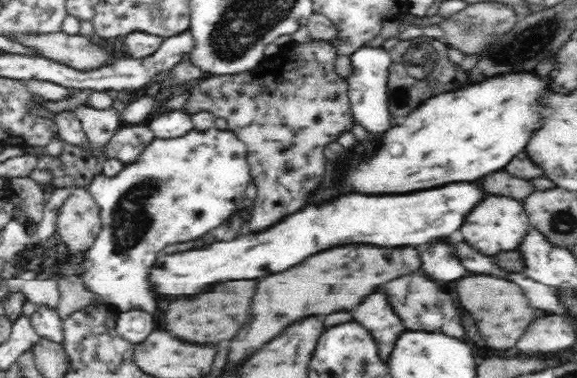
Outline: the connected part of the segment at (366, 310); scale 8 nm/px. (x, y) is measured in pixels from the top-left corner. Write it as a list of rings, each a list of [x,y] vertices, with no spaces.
[[[383,291],[367,295],[353,313],[353,317],[369,329],[369,333],[379,345],[379,355],[387,361],[387,355],[391,353],[397,337],[405,331],[401,319],[393,313],[387,295]]]

